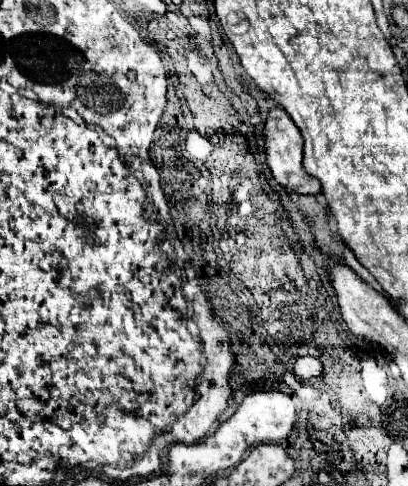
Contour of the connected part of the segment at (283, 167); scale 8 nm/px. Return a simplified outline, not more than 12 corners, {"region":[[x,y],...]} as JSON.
{"region":[[282,107],[270,109],[266,163],[278,185],[320,193],[302,167],[302,135]]}

